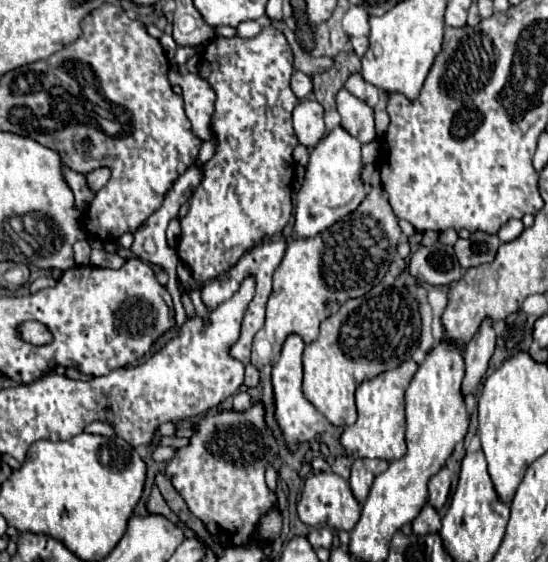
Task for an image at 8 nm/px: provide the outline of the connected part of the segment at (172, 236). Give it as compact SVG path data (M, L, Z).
M179 218L172 219L166 230L166 238L169 246L176 247L181 234Z

